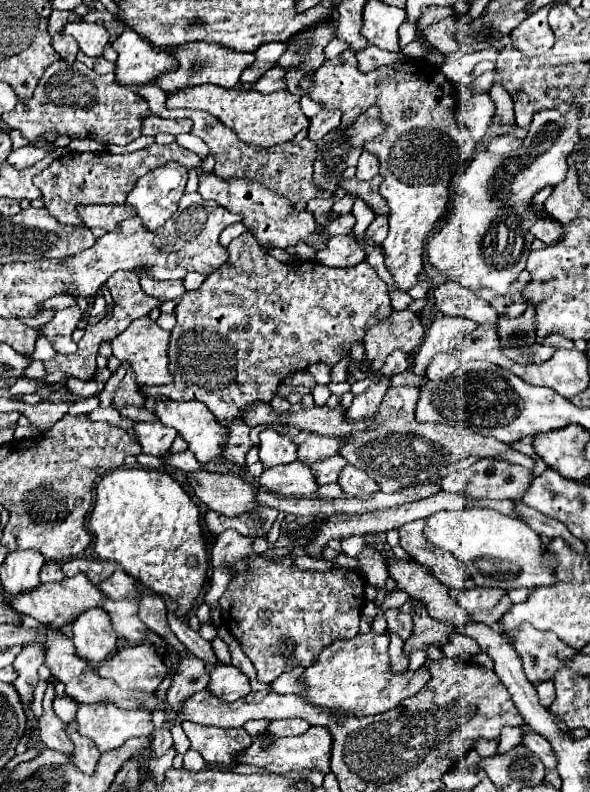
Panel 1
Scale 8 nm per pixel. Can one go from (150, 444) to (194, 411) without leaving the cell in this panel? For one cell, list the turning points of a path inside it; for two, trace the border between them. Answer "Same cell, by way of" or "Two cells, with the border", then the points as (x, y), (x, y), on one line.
Two cells, with the border (157, 419), (160, 422), (162, 422), (164, 426), (175, 428), (178, 431), (178, 435)

